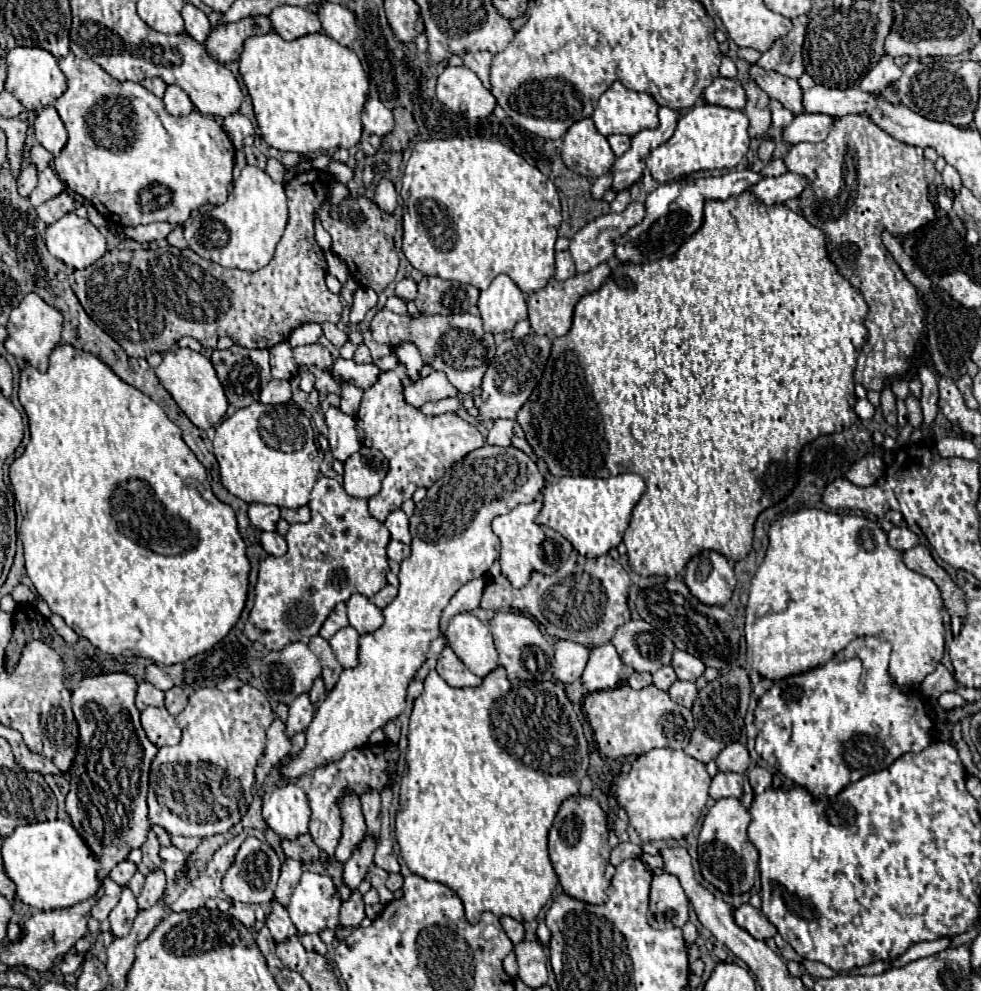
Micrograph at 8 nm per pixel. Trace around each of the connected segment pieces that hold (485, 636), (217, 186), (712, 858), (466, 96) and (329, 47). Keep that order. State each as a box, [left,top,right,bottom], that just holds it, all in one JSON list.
[[446,614,498,676],[54,54,234,228],[698,798,758,894],[436,66,496,118],[240,32,368,160]]

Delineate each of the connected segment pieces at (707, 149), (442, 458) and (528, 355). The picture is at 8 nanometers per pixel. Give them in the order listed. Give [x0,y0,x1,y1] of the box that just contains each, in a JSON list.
[[646,102,750,184],[356,366,484,522],[476,334,550,422]]

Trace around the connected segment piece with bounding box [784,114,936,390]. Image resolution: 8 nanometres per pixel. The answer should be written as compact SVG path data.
M860 114L838 118L824 142L794 144L784 158L790 172L808 176L812 180L812 184L800 194L802 214L812 226L820 228L828 236L826 248L830 252L830 258L838 266L838 272L862 292L868 304L868 314L864 318L868 340L864 342L858 356L854 380L860 382L866 390L882 390L882 384L886 384L886 380L906 376L914 368L914 354L924 332L924 322L916 290L912 282L908 282L908 278L902 274L892 254L884 248L880 234L882 230L890 230L892 234L910 234L926 222L934 220L934 206L928 200L928 182L936 174L934 164L924 160L922 148L918 150L894 140Z

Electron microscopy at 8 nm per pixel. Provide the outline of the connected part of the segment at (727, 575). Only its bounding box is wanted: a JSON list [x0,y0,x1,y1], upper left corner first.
[684,550,736,606]

